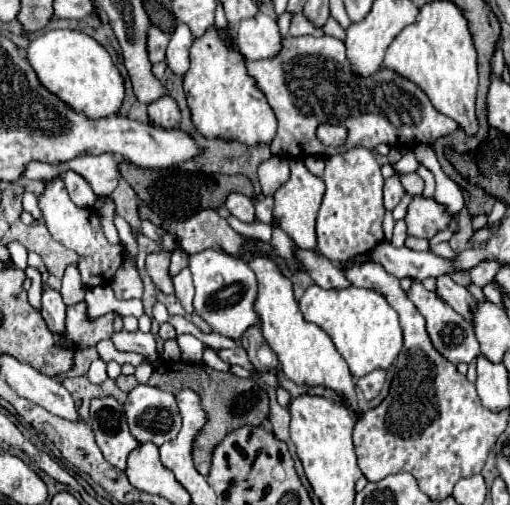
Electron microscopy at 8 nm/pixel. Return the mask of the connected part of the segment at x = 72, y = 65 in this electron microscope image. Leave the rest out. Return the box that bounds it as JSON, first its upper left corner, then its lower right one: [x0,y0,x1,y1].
[27,30,125,118]

